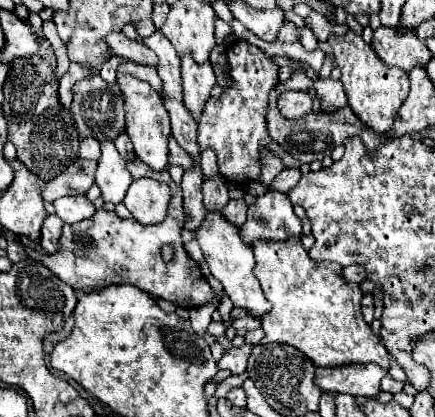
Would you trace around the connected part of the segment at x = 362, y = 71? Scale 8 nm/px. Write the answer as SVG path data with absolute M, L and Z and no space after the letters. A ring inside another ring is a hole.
M349 31L347 35L329 35L327 43L333 47L337 67L341 69L341 83L349 99L351 111L375 133L387 133L395 121L395 115L409 95L409 75L399 67L387 67L375 55L373 47L367 45L359 35Z

